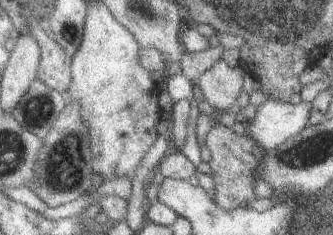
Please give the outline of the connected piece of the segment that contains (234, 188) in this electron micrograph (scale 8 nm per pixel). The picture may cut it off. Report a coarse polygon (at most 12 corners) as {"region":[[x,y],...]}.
{"region":[[222,124],[206,134],[215,203],[248,207],[266,154]]}

